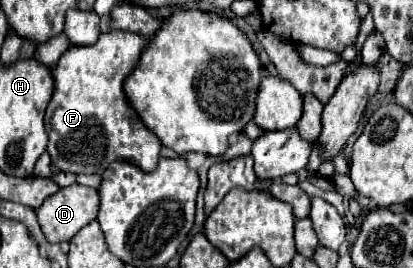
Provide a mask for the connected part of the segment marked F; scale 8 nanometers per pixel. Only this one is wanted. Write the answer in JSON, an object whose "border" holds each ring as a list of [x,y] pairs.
{"border":[[[110,31],[102,33],[96,45],[92,47],[78,47],[72,45],[66,49],[66,53],[60,57],[54,73],[54,95],[46,109],[46,133],[50,137],[48,141],[48,153],[52,157],[52,163],[60,171],[70,171],[74,175],[88,175],[88,173],[102,173],[112,161],[124,159],[134,165],[138,165],[142,171],[154,171],[158,167],[160,149],[162,143],[158,137],[144,125],[138,125],[130,119],[132,107],[124,95],[124,79],[134,71],[138,65],[142,51],[146,49],[148,39],[136,33],[126,31]]]}

